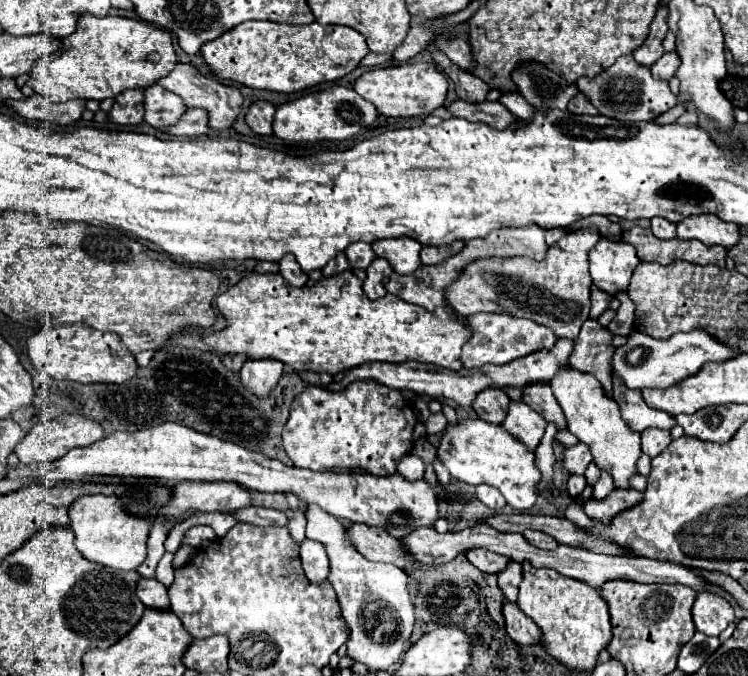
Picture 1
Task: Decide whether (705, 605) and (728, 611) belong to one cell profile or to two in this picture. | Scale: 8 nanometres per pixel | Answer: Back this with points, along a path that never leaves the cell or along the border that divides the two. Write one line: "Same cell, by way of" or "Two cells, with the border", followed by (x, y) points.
Same cell, by way of (724, 610)

